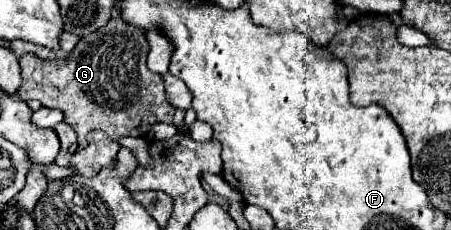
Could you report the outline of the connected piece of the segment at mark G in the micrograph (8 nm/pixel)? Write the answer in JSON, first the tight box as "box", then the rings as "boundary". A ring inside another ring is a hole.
{"box":[18,16,174,148],"boundary":[[[120,16],[106,26],[80,38],[66,58],[40,60],[34,54],[20,56],[22,86],[18,98],[38,100],[46,108],[58,108],[78,136],[78,148],[84,148],[90,130],[104,130],[112,140],[122,136],[146,136],[156,122],[172,124],[174,106],[168,104],[164,82],[146,66],[148,42],[140,28],[122,22]]]}

